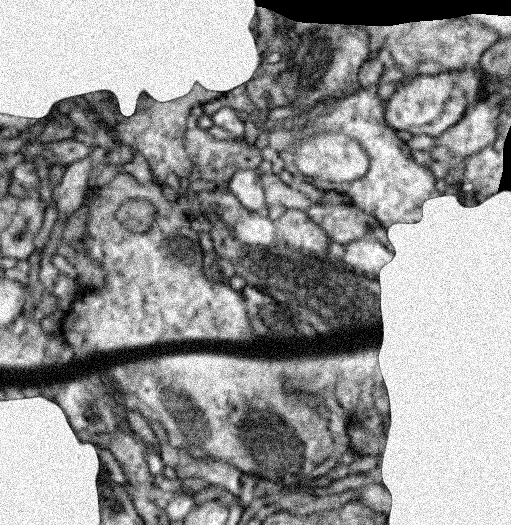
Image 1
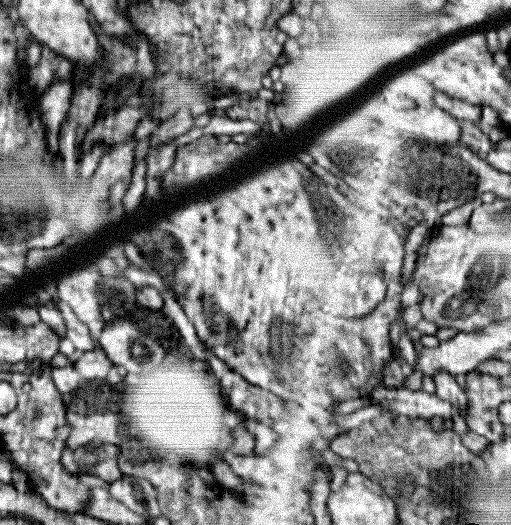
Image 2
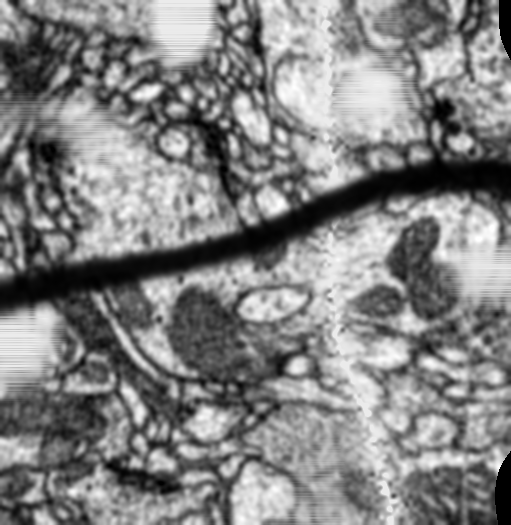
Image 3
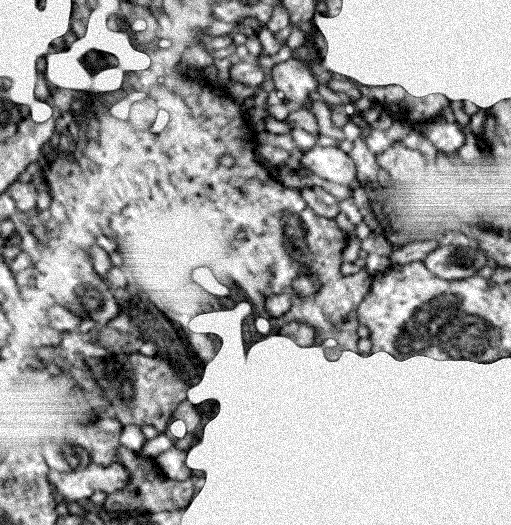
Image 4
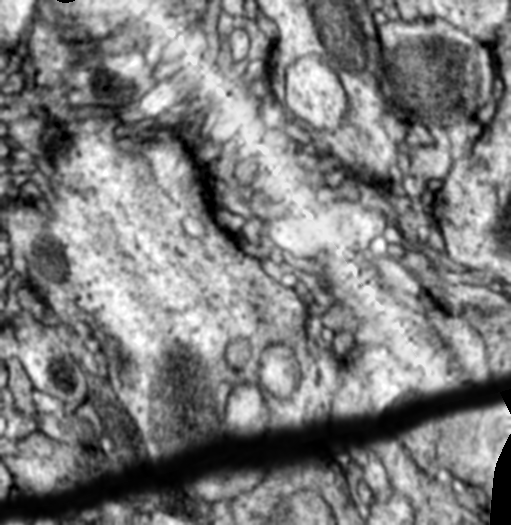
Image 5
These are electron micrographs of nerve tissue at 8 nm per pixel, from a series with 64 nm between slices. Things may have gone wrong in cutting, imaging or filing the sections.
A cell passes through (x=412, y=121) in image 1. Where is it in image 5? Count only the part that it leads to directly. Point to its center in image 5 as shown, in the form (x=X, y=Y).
(x=437, y=68)

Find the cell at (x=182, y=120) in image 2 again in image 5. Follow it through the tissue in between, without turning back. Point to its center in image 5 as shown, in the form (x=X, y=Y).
(x=167, y=94)

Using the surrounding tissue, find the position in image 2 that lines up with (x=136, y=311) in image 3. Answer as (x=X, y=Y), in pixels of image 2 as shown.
(x=217, y=321)

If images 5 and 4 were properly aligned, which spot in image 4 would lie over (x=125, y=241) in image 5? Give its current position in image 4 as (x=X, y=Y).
(x=157, y=170)

